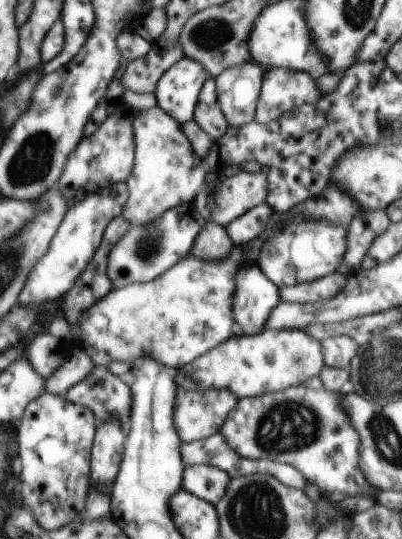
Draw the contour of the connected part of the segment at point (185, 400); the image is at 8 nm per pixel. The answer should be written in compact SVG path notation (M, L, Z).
M177 385L173 423L181 442L199 442L216 434L234 409L237 397L229 390L184 390Z

